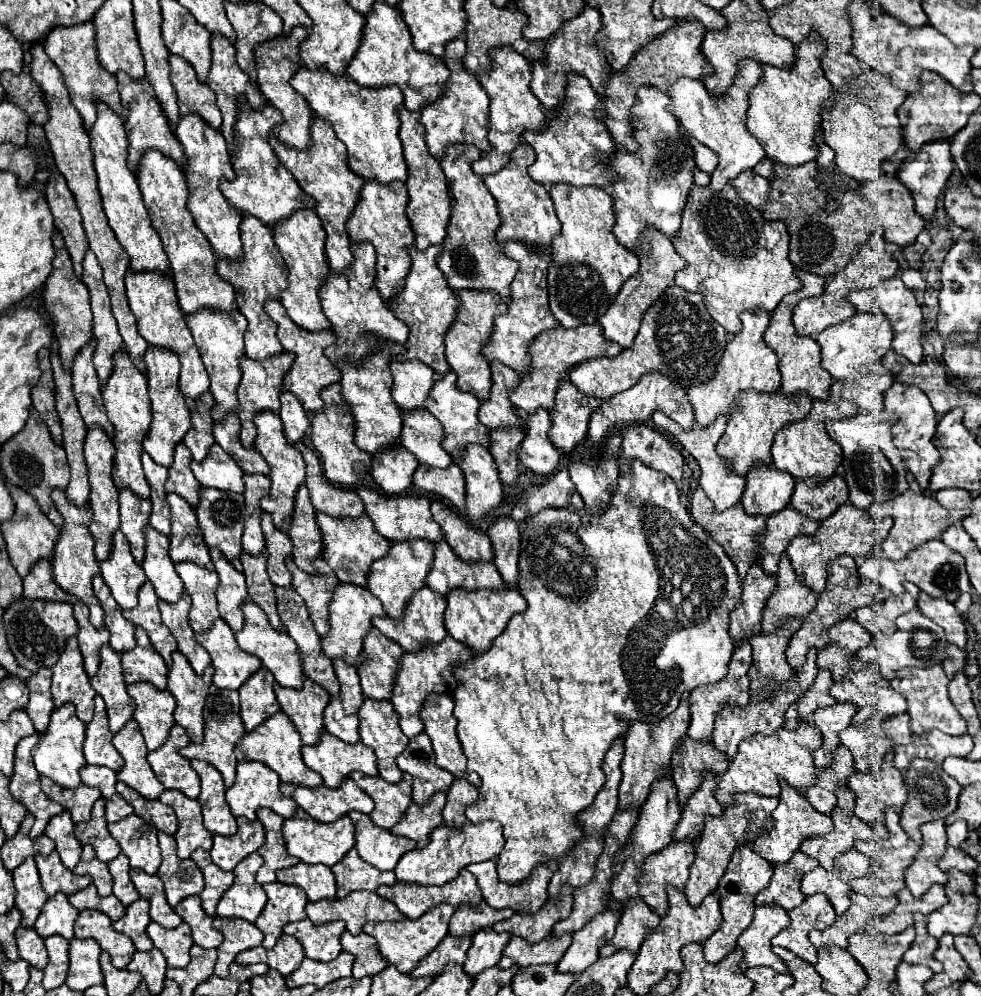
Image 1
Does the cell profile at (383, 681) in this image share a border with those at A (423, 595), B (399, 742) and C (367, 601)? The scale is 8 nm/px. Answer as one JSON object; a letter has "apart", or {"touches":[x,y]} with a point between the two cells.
{"A":{"touches":[389,638]},"B":{"touches":[376,699]},"C":{"touches":[362,645]}}

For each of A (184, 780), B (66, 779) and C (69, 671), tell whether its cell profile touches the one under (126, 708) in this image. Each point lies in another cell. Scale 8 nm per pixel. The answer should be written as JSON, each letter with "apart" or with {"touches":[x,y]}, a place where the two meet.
{"A":"apart","B":"apart","C":{"touches":[91,686]}}

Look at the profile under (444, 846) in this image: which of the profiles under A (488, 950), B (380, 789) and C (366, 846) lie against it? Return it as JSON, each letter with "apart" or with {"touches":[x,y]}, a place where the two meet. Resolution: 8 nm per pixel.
{"A":"apart","B":"apart","C":{"touches":[401,857]}}

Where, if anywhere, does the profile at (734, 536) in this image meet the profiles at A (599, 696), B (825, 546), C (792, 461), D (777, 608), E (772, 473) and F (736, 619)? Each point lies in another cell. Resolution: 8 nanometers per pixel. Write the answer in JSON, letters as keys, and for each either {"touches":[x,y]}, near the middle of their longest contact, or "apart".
{"A":{"touches":[714,540]},"B":"apart","C":"apart","D":"apart","E":{"touches":[750,513]},"F":{"touches":[749,568]}}

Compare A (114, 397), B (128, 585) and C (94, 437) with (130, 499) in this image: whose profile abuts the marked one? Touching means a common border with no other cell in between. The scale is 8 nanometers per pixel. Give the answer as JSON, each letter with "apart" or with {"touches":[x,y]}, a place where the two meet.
{"A":{"touches":[134,492]},"B":{"touches":[129,546]},"C":{"touches":[118,509]}}

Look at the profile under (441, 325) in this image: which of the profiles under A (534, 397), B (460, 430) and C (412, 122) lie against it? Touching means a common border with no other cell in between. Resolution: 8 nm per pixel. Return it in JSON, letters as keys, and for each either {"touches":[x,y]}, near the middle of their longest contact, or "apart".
{"A":"apart","B":{"touches":[443,373]},"C":{"touches":[426,247]}}

